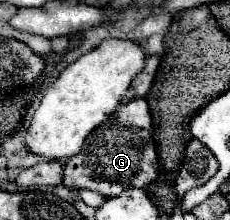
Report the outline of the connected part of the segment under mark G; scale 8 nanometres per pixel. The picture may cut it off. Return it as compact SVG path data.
M143 97L119 105L119 109L89 133L83 149L65 163L63 185L69 189L89 189L107 197L117 197L125 189L145 189L157 179L157 151L153 139L153 119Z

